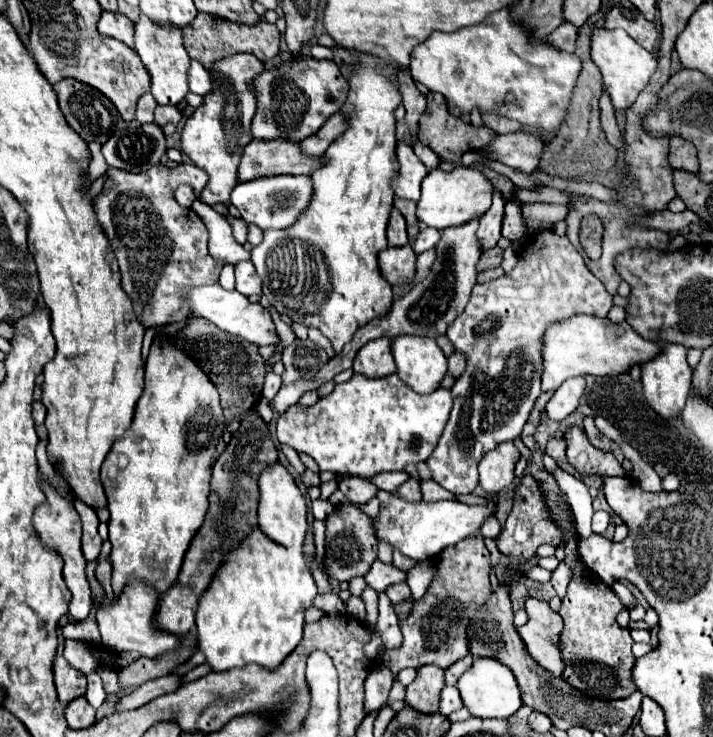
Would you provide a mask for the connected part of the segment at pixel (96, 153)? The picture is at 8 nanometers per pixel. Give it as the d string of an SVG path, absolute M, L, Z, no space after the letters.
M91 142L88 144L88 146L92 154L92 160L90 161L87 173L89 176L89 181L93 182L105 174L108 169L108 165L101 152L101 144L98 144L97 142Z

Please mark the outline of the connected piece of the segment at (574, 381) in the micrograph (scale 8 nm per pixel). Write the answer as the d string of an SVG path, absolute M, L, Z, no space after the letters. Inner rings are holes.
M582 376L566 380L566 382L554 392L554 396L546 402L546 416L548 416L550 420L556 420L556 422L564 420L570 412L576 410L582 392L584 392L584 378L582 378Z

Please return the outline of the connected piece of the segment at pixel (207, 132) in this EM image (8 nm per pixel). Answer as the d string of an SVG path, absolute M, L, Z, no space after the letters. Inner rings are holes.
M234 54L218 60L210 74L214 90L204 96L204 104L186 120L182 130L182 152L208 172L210 180L200 194L204 204L218 204L230 198L232 188L238 184L238 164L246 144L252 142L250 122L256 112L254 78L264 72L264 64L250 54Z

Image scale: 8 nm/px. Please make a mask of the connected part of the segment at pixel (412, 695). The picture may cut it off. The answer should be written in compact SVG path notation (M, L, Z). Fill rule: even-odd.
M438 666L418 668L416 680L406 688L406 704L422 714L438 712L440 690L444 688L444 670Z

